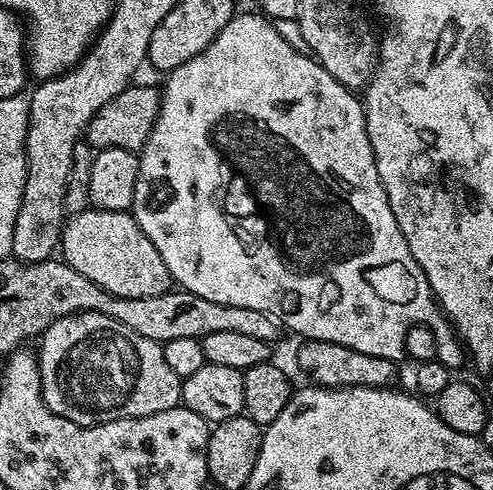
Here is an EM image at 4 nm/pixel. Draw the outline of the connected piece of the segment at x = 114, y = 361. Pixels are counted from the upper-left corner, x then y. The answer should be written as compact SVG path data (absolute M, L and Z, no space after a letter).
M97 312L70 314L49 324L49 328L38 339L37 357L45 404L57 412L57 416L73 420L73 424L96 426L122 418L153 416L180 405L183 396L182 381L177 372L169 368L160 343L148 340L133 332L133 328L125 328L125 324Z

